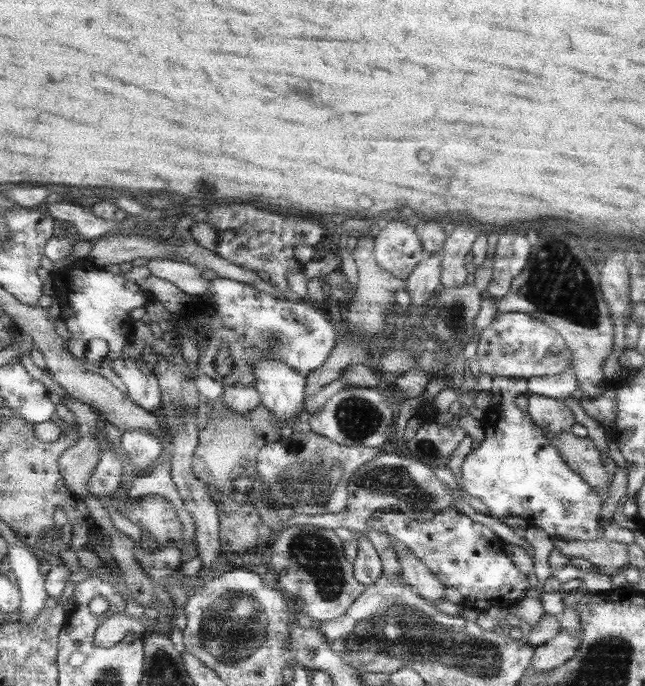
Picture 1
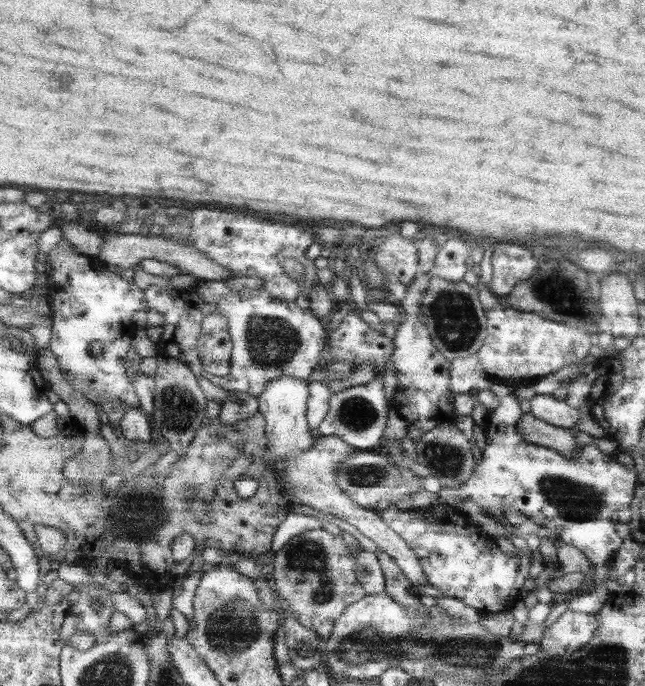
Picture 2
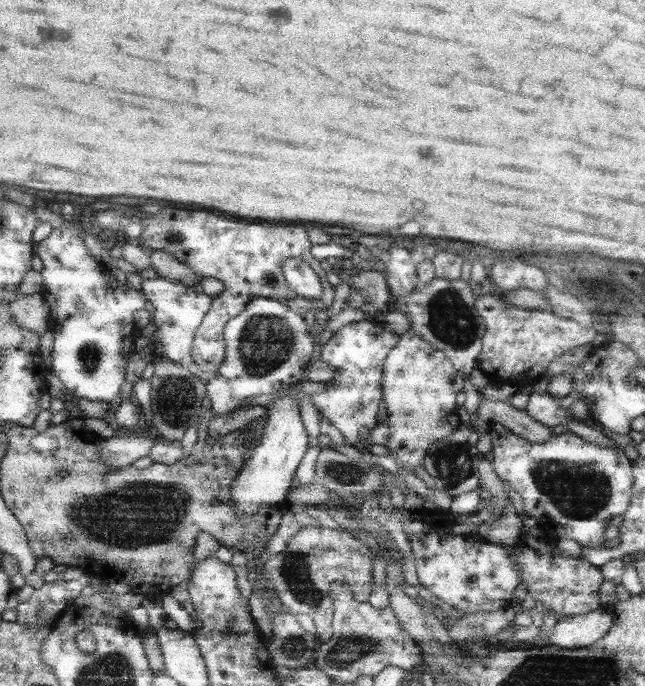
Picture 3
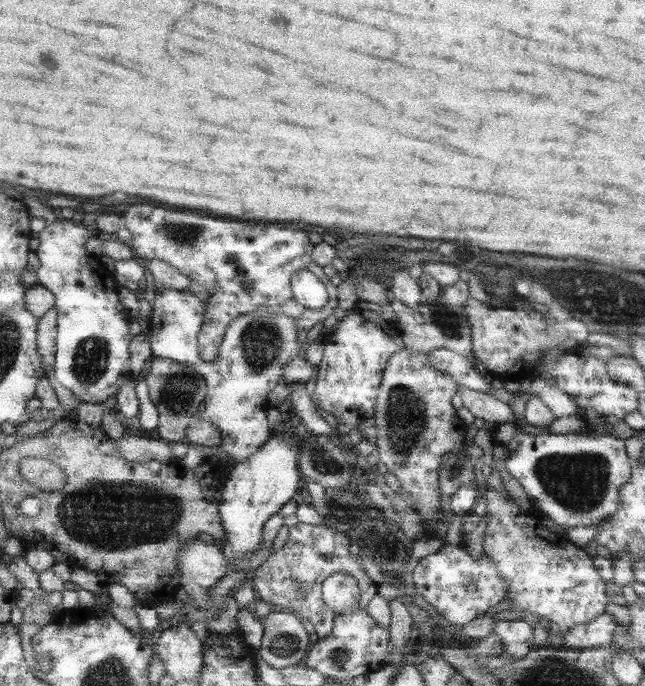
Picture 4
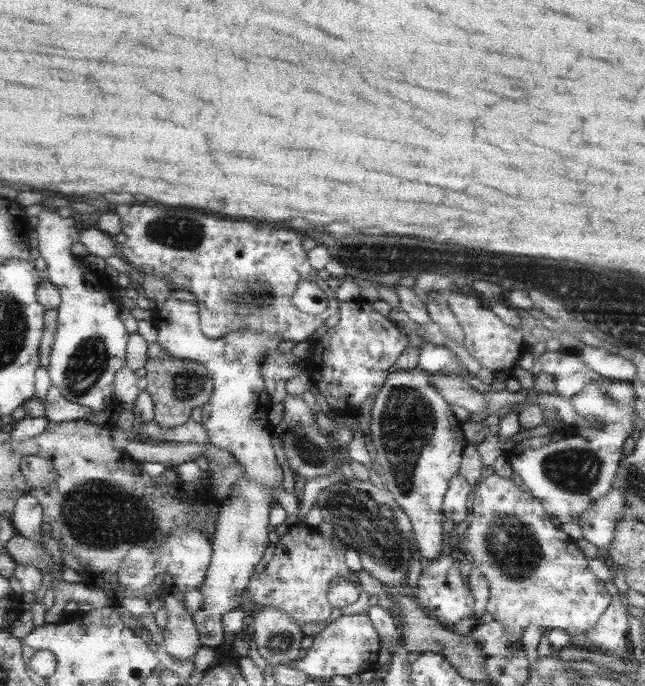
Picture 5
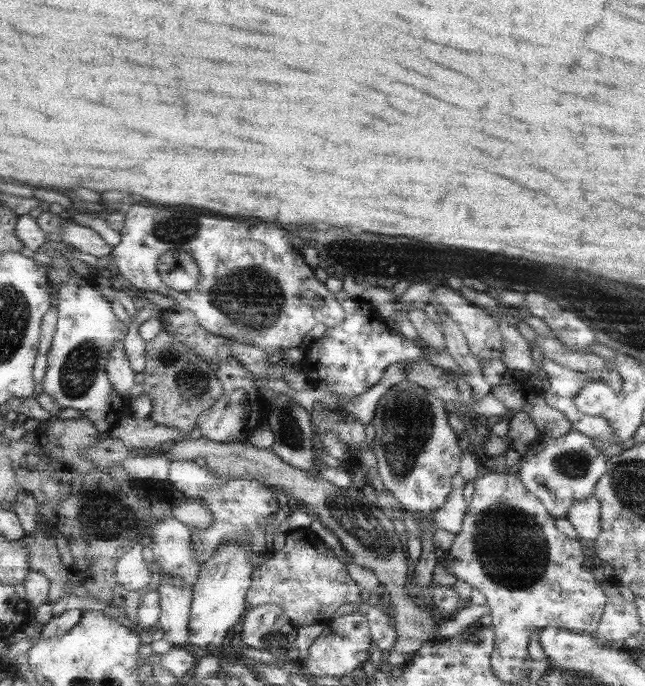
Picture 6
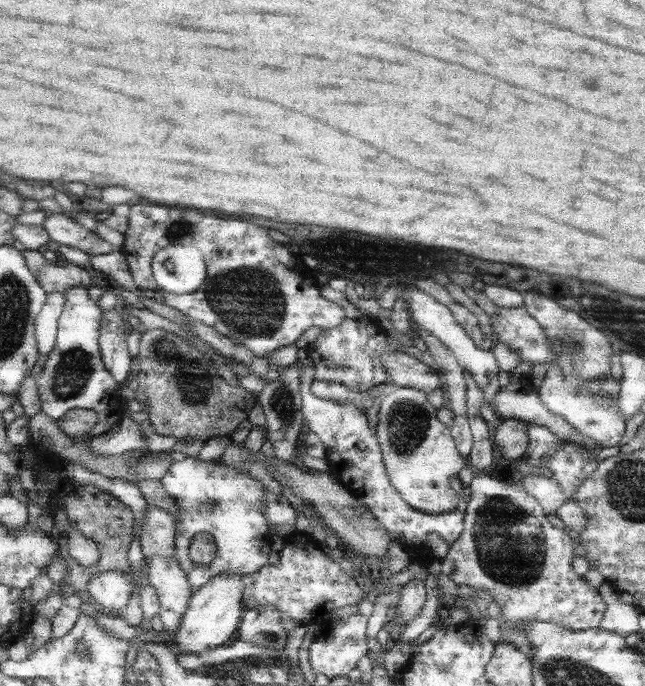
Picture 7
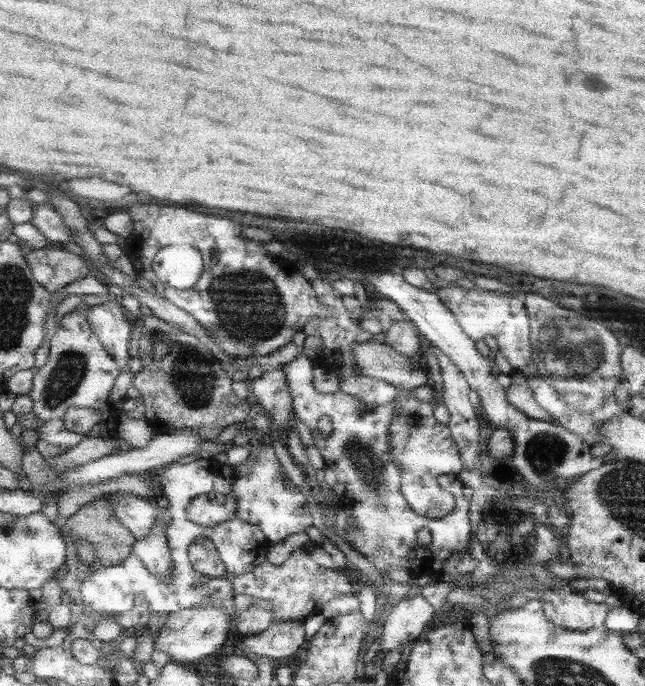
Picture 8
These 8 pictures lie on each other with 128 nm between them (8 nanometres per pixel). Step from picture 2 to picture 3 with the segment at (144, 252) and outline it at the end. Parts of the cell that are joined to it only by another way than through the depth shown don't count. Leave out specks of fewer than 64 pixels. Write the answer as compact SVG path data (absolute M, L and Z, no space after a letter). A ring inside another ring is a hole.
M164 250L150 252L154 269L164 278L186 286L197 286L205 279L204 276L197 274L189 264L178 259L174 254L169 254Z

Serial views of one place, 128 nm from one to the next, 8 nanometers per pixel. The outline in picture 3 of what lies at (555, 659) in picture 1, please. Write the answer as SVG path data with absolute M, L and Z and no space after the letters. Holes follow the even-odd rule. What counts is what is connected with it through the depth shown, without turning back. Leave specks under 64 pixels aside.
M604 608L586 614L566 615L548 631L551 633L550 644L568 650L590 646L606 635L613 620L613 616Z

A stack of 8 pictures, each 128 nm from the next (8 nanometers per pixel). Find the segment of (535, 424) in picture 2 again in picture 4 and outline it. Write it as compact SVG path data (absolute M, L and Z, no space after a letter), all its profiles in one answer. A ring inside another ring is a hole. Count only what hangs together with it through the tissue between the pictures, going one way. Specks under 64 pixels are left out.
M461 385L457 389L457 394L462 397L463 407L471 412L472 416L475 416L478 423L506 424L506 422L513 422L514 426L521 430L522 424L518 424L512 408L506 402L500 402L494 396L475 392Z

